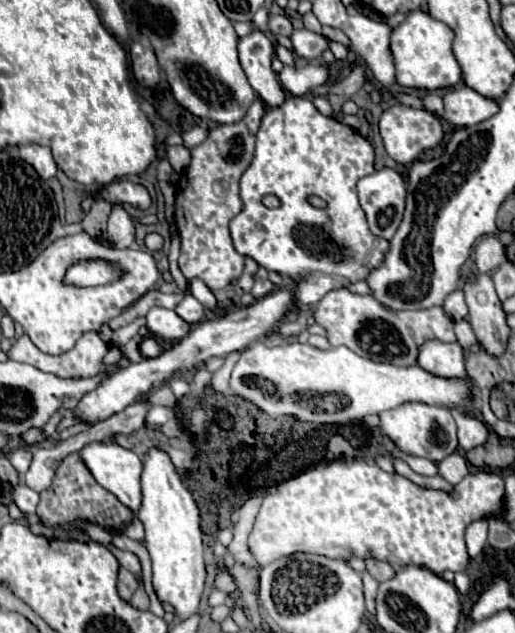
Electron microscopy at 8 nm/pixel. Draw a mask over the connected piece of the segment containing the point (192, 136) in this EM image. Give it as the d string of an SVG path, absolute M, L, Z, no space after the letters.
M192 127L190 131L186 131L186 133L182 133L182 145L184 147L196 147L196 145L200 145L204 139L206 139L206 135L208 135L208 129L206 127Z

